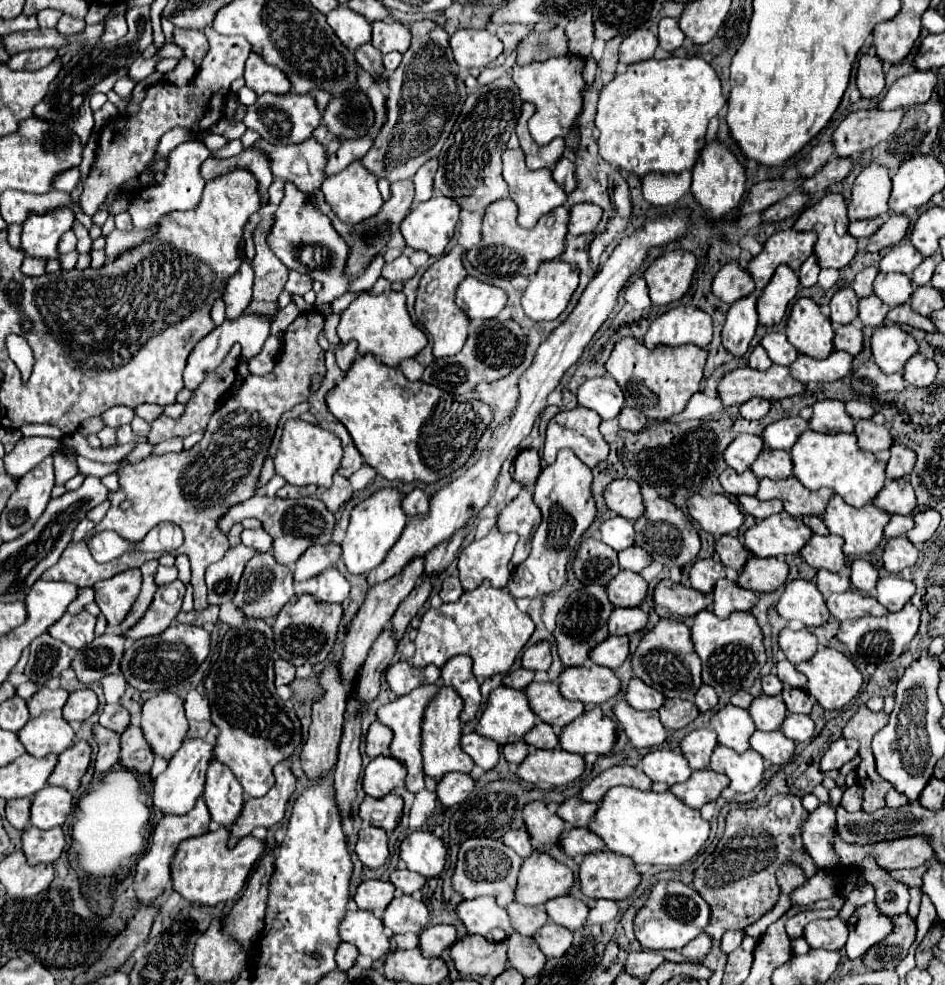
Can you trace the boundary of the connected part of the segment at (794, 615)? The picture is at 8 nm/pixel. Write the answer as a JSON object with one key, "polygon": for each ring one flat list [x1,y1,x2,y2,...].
{"polygon":[[789,581,777,603,777,611,783,619,799,619,807,627,825,625,831,617,823,595,813,581]]}

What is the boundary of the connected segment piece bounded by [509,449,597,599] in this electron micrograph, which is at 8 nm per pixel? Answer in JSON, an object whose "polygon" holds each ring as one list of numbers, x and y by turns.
{"polygon":[[569,449,559,451,557,461,541,471,533,487,533,501,541,509,543,521,533,535,529,557,515,567,509,579,509,593,515,599,545,597,559,591,567,583,567,563,577,551,581,535,589,529,597,515,591,485,591,469,585,463,581,463,581,459,577,459,577,455]]}

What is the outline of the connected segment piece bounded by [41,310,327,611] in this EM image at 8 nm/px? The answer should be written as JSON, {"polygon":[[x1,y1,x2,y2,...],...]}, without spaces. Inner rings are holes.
{"polygon":[[312,310,301,313,283,335,283,349,275,369,269,375,249,375,243,387,217,409,205,429,205,435,199,445,193,449,181,451,177,455,149,455,137,463,121,463,119,467,119,489,109,493,111,509,103,517,101,523,79,543,69,543,63,551,61,559,41,575,41,579,49,581,67,581,79,587,93,587,101,579,109,579,121,571,131,567,139,567,143,563,157,559,152,552,126,553,121,559,115,559,104,565,97,563,89,549,87,539,99,531,111,529,123,539,143,539,151,527,159,521,171,521,183,529,185,541,175,551,177,555,187,555,191,561,191,585,195,589,195,611,203,611,209,607,207,603,207,587,205,587,205,569,219,561,225,551,231,547,223,531,217,527,221,515,229,511,229,507,243,503,255,495,255,485,259,481,259,473,263,461,269,453,271,439,275,435,277,423,281,415,293,409,297,403,309,399,313,375,325,377,325,357,323,349,317,345,317,335,323,329,323,315],[221,419,227,419,225,429,221,429],[131,499,133,505,127,511,119,509,119,501]]}

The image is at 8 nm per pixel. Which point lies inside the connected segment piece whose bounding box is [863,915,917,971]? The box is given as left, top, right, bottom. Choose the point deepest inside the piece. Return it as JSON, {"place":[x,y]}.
{"place":[888,954]}

